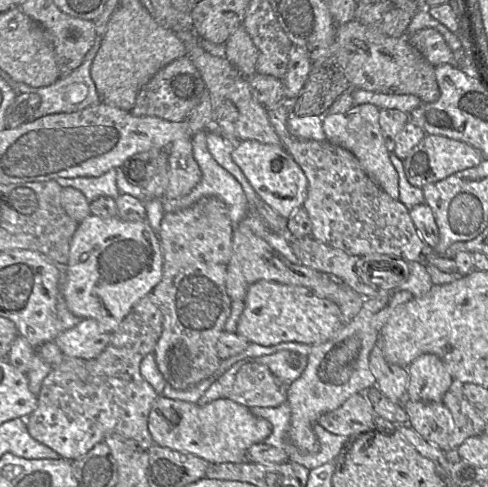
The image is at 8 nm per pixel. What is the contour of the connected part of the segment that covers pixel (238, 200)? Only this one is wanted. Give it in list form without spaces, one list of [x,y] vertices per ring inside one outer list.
[[[206,131],[198,132],[192,139],[193,157],[197,162],[202,178],[199,184],[186,196],[178,199],[168,200],[162,198],[163,208],[165,213],[177,212],[193,206],[196,202],[204,197],[216,197],[223,201],[228,208],[230,220],[234,228],[250,212],[250,207],[246,199],[245,193],[239,182],[226,170],[217,164],[209,153],[206,145]]]

